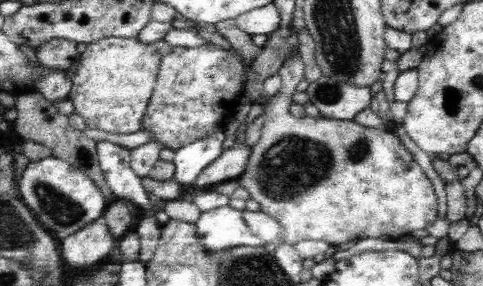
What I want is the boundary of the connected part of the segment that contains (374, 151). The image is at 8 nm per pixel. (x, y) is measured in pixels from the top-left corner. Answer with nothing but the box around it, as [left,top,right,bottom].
[237,42,438,247]

